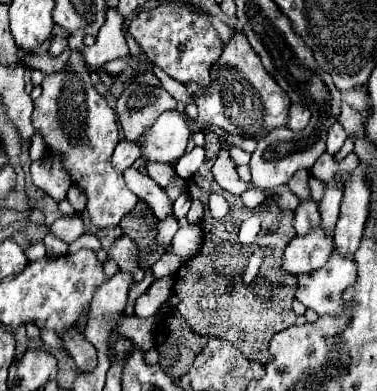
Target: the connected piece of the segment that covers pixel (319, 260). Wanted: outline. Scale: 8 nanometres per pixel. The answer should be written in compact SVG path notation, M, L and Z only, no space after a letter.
M311 228L305 236L295 236L285 246L281 268L289 274L309 274L327 264L327 258L333 252L333 238L327 234L327 228Z

